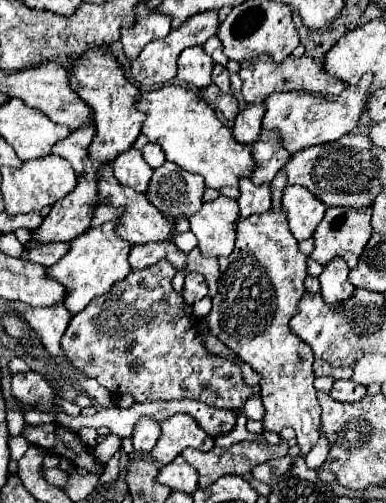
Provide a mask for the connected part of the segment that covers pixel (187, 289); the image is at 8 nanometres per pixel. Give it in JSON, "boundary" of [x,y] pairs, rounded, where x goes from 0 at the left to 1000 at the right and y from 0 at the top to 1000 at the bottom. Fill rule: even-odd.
{"boundary":[[[487,543],[479,551],[474,592],[482,602],[508,602],[539,583],[534,555],[518,543]]]}

